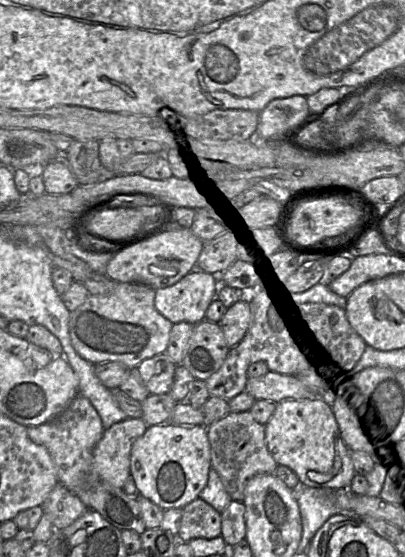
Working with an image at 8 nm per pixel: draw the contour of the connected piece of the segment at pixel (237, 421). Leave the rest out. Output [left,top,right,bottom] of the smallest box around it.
[207,411,278,502]

